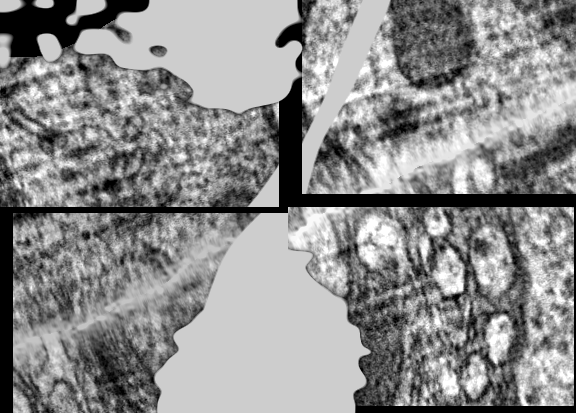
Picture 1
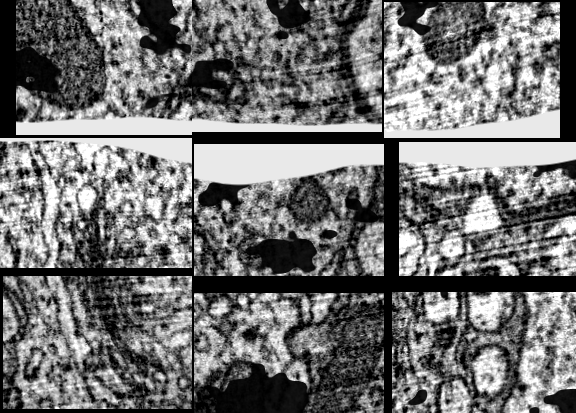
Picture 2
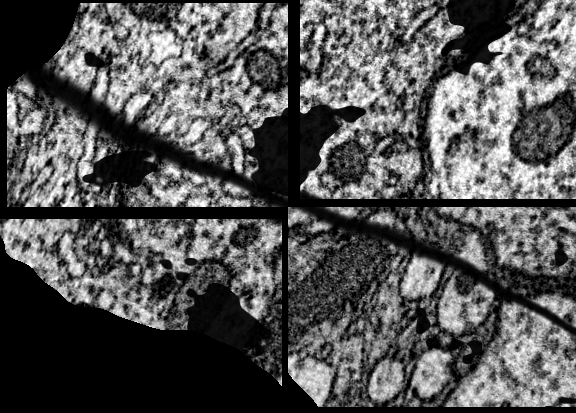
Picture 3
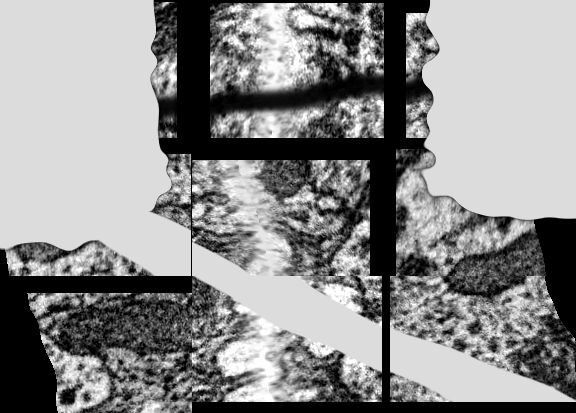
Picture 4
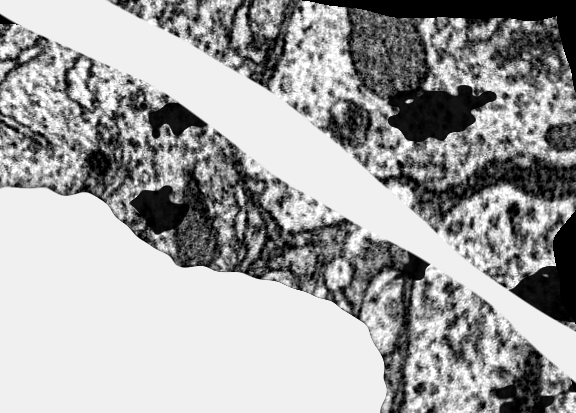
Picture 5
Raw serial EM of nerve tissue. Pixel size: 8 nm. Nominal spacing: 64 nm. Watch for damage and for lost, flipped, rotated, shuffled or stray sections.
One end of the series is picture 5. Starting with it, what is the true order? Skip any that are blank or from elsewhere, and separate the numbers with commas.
5, 1, 4, 2, 3

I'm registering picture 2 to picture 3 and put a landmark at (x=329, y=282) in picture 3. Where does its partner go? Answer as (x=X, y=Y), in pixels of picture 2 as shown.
(x=353, y=352)

